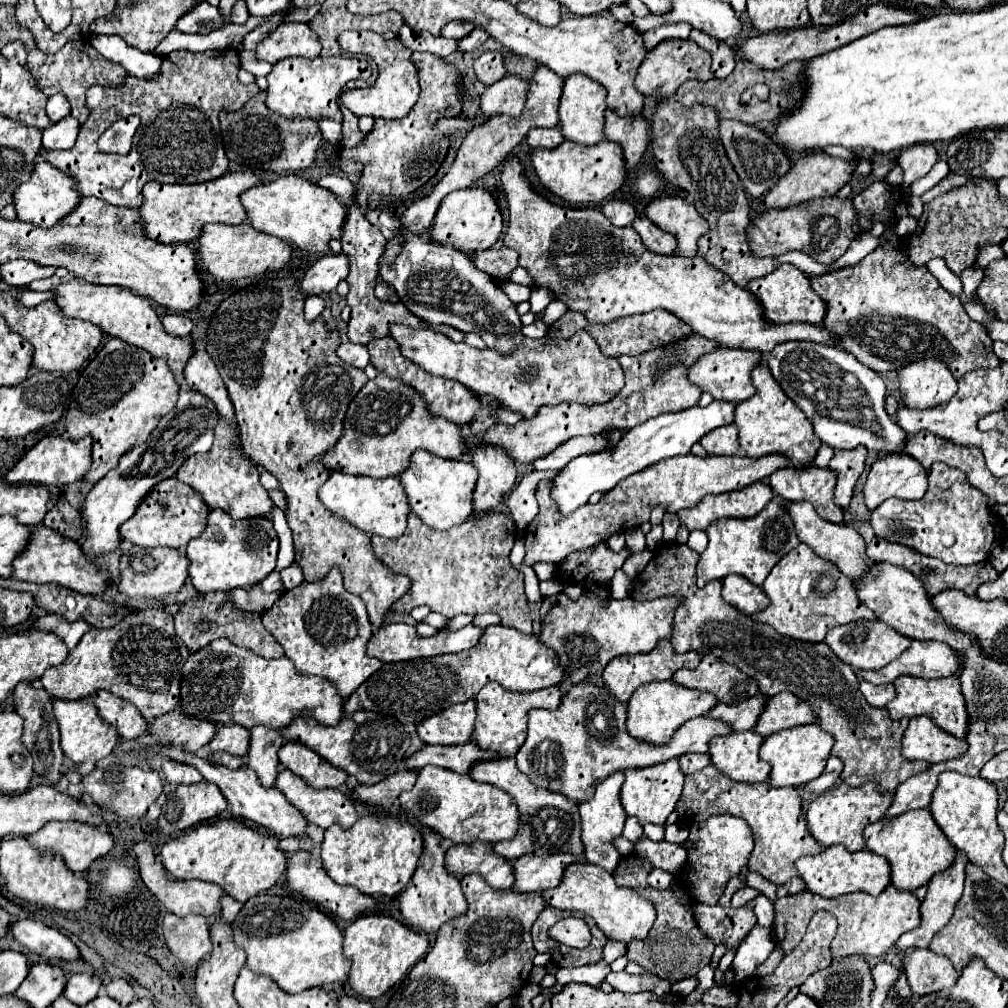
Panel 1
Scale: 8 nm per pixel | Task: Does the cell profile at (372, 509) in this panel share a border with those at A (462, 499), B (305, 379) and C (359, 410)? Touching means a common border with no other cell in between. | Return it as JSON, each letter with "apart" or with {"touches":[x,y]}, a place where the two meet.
{"A":{"touches":[404,492]},"B":{"touches":[334,514]},"C":{"touches":[362,475]}}

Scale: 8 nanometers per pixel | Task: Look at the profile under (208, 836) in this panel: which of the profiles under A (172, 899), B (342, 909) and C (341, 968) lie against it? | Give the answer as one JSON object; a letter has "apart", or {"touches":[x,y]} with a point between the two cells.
{"A":{"touches":[189,879]},"B":{"touches":[285,862]},"C":{"touches":[256,894]}}

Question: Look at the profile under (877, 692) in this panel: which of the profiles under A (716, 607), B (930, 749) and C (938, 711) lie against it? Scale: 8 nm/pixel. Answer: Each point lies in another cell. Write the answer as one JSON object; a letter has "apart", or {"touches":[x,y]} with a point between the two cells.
{"A":{"touches":[865,697]},"B":"apart","C":{"touches":[895,695]}}

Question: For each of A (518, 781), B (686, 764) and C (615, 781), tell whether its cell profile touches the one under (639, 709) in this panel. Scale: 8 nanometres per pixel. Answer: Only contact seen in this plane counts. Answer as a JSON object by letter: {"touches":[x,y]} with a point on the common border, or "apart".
{"A":"apart","B":"apart","C":"apart"}

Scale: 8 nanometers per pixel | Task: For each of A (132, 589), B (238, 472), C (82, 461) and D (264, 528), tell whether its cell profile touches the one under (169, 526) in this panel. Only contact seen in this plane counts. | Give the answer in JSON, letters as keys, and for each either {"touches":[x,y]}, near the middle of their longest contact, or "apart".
{"A":{"touches":[156,546]},"B":{"touches":[193,490]},"C":"apart","D":{"touches":[201,533]}}

